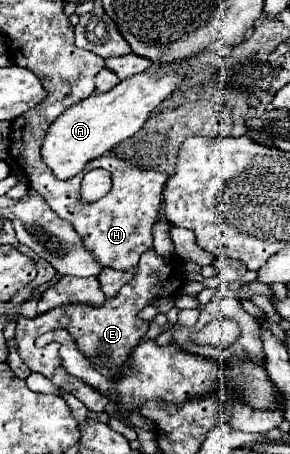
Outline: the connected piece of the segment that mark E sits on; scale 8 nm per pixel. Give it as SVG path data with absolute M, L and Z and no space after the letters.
M148 249L138 263L138 273L134 275L134 279L130 283L126 283L116 297L106 299L104 305L94 307L88 303L68 303L68 305L60 305L56 309L50 309L46 313L40 313L32 319L28 317L20 317L16 321L16 343L18 343L18 355L22 357L22 361L30 367L30 371L42 373L44 377L48 377L54 385L70 391L72 395L76 395L90 411L102 411L108 405L108 399L102 399L102 395L98 395L98 391L86 387L86 383L78 381L78 379L70 379L70 375L66 375L66 371L62 371L61 358L59 357L59 344L51 343L43 348L34 345L36 337L40 337L46 331L52 329L66 329L70 331L70 335L76 339L76 343L80 343L80 351L90 357L90 361L98 367L102 365L98 361L98 357L108 355L110 361L108 365L114 365L114 375L118 375L118 371L122 369L122 363L126 363L128 353L132 351L132 347L136 347L136 343L146 335L148 325L138 317L138 313L146 307L152 305L154 301L162 297L172 297L176 295L184 285L184 267L182 267L182 259L168 255L162 257L158 255L154 249Z

